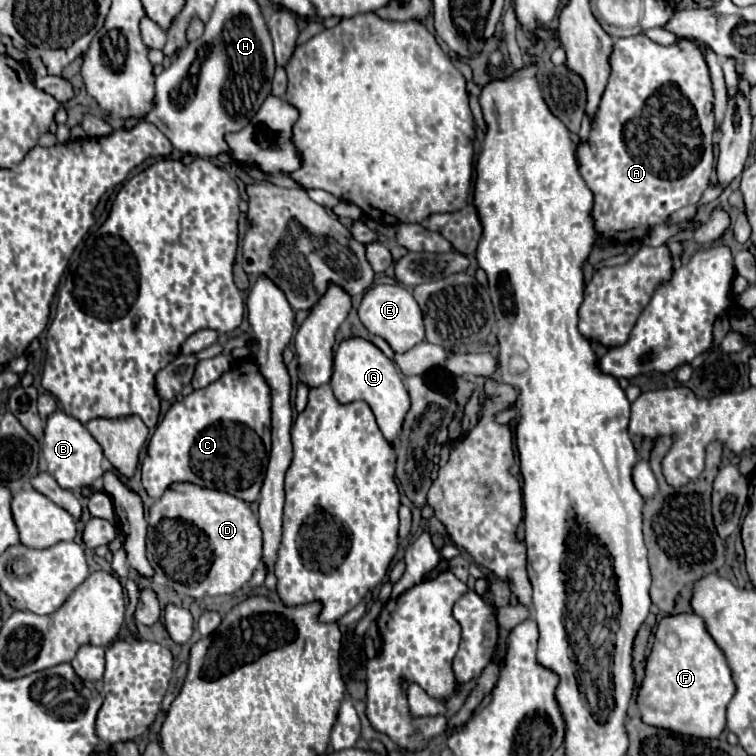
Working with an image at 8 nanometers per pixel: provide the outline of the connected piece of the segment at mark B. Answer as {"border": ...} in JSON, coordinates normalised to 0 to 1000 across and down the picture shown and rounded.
{"border":[[[77,542],[63,553],[54,583],[54,599],[63,624],[74,632],[79,646],[95,648],[106,643],[119,643],[124,635],[135,632],[138,627],[138,619],[135,619],[138,601],[132,587],[122,579],[122,574],[114,569],[108,558],[103,558],[85,542]]]}

